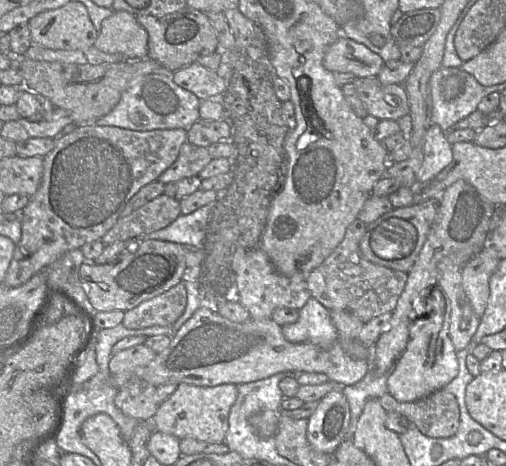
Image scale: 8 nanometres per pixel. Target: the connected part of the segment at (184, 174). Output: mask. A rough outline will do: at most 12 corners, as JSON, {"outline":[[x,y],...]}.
{"outline":[[185,142],[162,184],[199,176],[212,160],[208,149]]}

